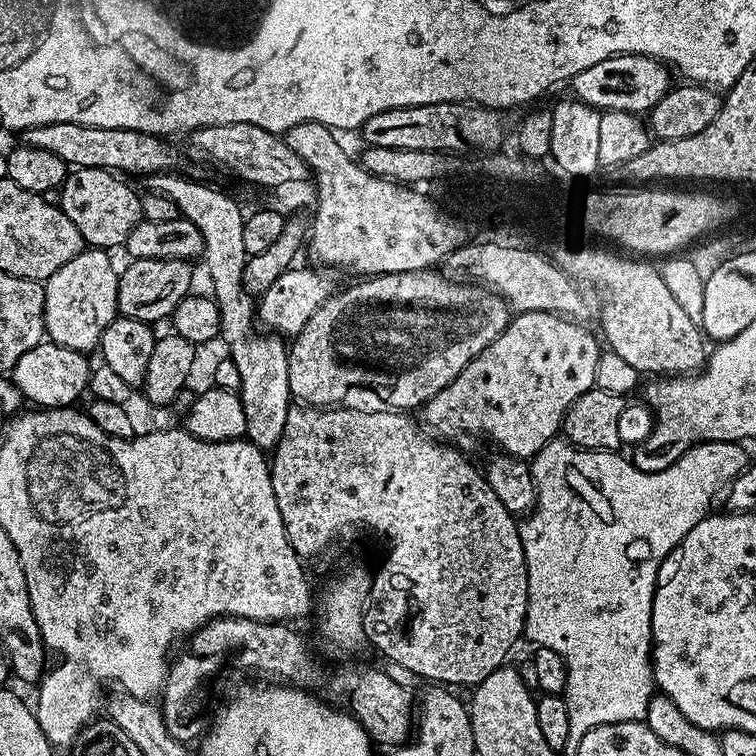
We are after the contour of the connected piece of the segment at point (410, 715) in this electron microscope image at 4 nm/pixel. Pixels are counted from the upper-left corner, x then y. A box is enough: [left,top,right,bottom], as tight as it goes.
[323,664,414,746]

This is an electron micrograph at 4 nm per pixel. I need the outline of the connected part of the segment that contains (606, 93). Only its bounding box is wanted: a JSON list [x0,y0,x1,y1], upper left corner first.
[570,54,674,114]

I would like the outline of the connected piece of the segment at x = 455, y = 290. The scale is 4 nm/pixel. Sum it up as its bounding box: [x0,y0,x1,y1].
[288,270,510,412]

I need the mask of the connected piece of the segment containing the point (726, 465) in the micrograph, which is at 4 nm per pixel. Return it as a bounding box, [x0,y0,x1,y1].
[519,438,750,753]

